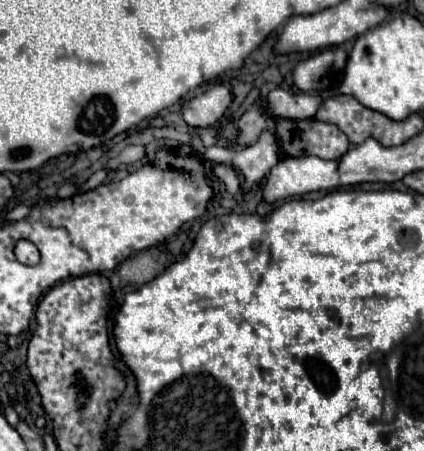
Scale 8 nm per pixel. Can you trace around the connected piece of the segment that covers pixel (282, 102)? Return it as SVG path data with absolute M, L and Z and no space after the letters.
M281 87L269 91L267 95L269 103L269 113L271 115L281 115L285 119L309 119L315 117L317 107L321 103L319 93L289 93Z

